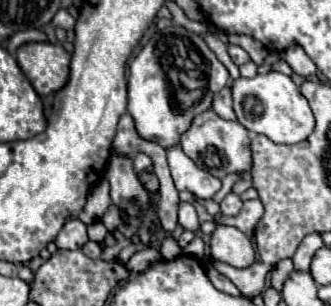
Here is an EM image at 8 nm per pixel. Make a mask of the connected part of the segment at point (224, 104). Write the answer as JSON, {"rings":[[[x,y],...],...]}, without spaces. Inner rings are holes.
{"rings":[[[223,88],[221,92],[217,92],[213,96],[213,110],[225,118],[225,120],[235,120],[235,112],[233,112],[233,96],[231,96],[231,88]]]}

